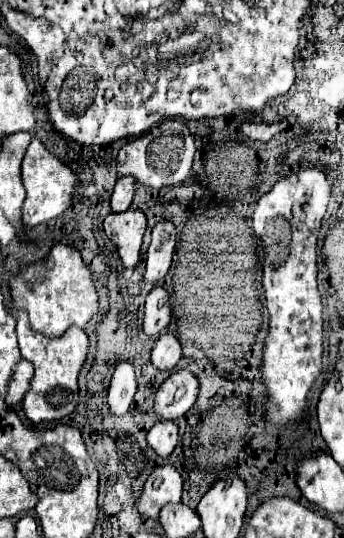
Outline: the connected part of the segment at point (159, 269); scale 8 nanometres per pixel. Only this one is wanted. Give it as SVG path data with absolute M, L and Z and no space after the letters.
M160 221L152 229L152 243L146 253L146 273L144 279L150 283L158 283L164 279L172 265L176 247L176 227L172 221Z

